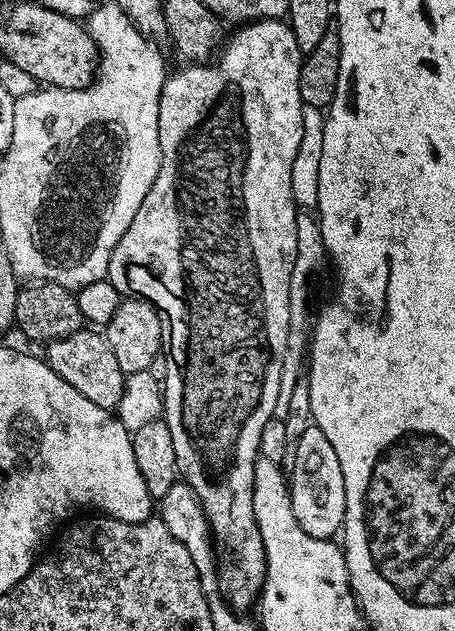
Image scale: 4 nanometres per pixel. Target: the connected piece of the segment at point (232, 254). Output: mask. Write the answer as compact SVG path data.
M258 19L255 23L245 23L235 28L236 32L232 35L232 40L227 40L222 54L219 56L220 63L209 61L199 65L184 65L181 71L176 71L167 76L164 80L164 89L160 94L160 109L158 113L158 131L160 133L160 168L158 177L154 177L154 185L150 185L150 193L146 193L146 201L142 201L142 209L134 217L130 229L122 233L118 245L114 245L114 253L108 262L108 282L118 289L121 297L132 296L137 299L145 299L151 303L157 311L160 312L166 324L166 356L167 356L167 374L162 382L162 398L164 400L164 410L162 418L170 429L170 437L174 437L174 457L176 458L176 469L179 478L190 485L190 489L198 497L198 501L204 510L204 516L208 519L208 530L214 540L218 551L218 578L220 581L220 594L224 596L229 607L233 612L247 612L247 607L257 602L258 596L264 585L264 546L262 545L262 533L258 531L258 521L254 521L254 469L256 460L260 458L260 438L262 437L262 425L266 421L273 419L275 413L275 402L278 399L279 381L282 378L283 358L286 357L287 329L290 325L290 277L294 270L295 254L297 246L297 230L295 229L298 208L292 190L290 189L290 169L294 169L294 157L298 153L298 145L302 145L302 113L304 112L304 102L300 96L300 64L302 62L302 53L298 49L298 41L294 41L294 33L287 22L278 19Z

